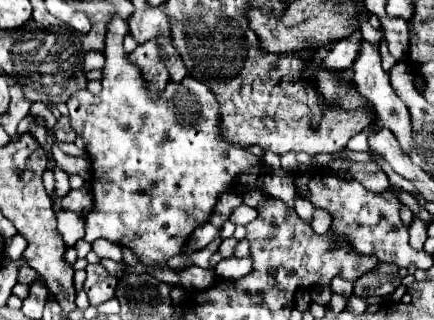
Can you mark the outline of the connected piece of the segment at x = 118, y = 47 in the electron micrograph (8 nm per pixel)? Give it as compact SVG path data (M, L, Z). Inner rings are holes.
M110 20L106 32L106 64L102 74L102 92L98 96L88 90L76 92L66 102L70 110L70 124L76 134L86 142L86 152L92 162L92 194L94 206L86 214L86 242L106 238L114 244L122 244L138 254L140 262L148 266L162 266L180 254L188 242L188 236L202 224L206 224L214 212L216 200L222 192L232 190L236 178L244 168L262 166L259 158L246 146L230 144L222 140L218 122L218 100L202 80L186 76L182 82L168 82L160 96L152 96L148 82L144 80L138 66L130 64L124 52L124 36L128 24L124 20Z

